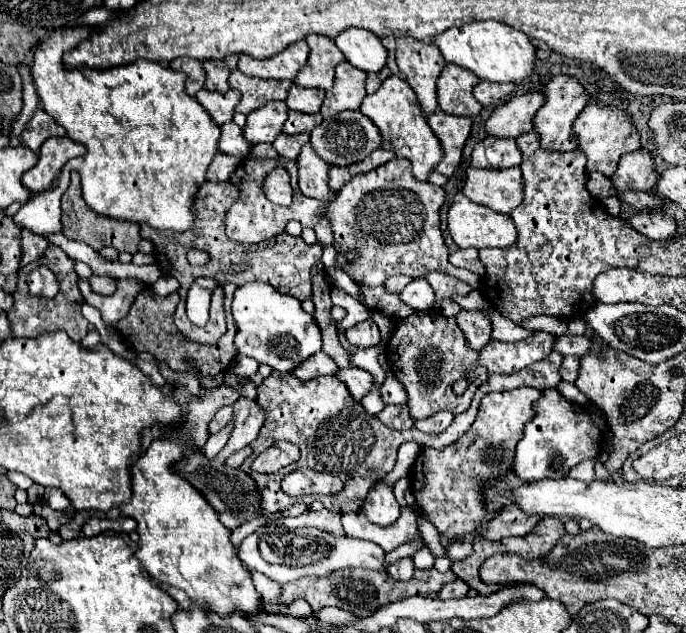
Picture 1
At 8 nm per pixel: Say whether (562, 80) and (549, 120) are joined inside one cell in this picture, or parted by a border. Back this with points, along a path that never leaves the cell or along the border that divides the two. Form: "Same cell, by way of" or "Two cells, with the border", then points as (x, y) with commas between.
Same cell, by way of (554, 95)

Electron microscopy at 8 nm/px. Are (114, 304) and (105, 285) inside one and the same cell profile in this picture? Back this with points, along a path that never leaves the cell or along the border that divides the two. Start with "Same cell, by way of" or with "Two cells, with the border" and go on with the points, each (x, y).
Two cells, with the border (88, 279), (89, 283), (91, 284), (92, 290), (96, 294), (101, 294), (104, 296), (115, 294), (115, 291), (117, 290), (117, 279)

